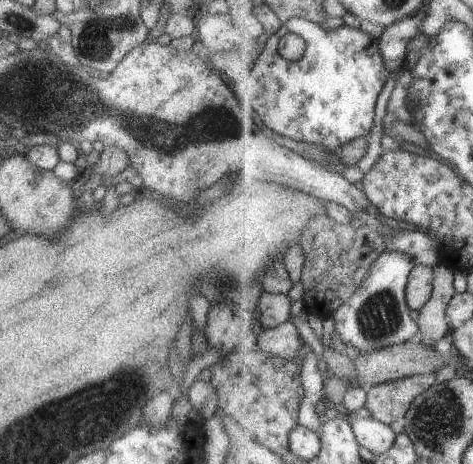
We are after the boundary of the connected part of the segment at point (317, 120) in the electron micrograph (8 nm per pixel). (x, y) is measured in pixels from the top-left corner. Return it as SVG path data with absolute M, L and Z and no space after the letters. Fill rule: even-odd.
M293 17L285 23L264 24L264 28L265 49L252 71L252 76L245 74L241 79L229 83L229 86L239 102L243 102L245 106L252 103L266 130L272 129L289 138L324 145L331 150L337 150L357 137L369 136L377 117L379 95L383 93L383 87L387 85L387 79L392 72L382 52L381 39L366 32L363 27L343 24L340 28L328 30L323 29L317 22L301 17ZM294 32L307 41L307 49L300 60L289 61L279 53L279 41ZM355 41L365 41L366 44L361 49L355 49Z

